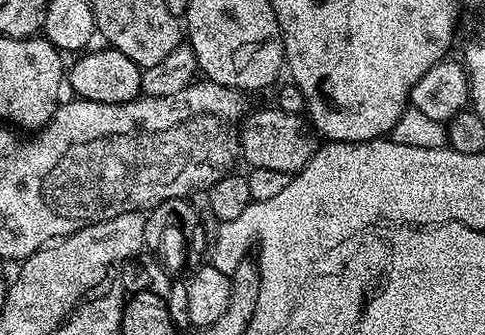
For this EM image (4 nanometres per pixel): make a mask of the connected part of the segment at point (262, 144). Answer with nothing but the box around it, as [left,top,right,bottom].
[240,106,318,174]

